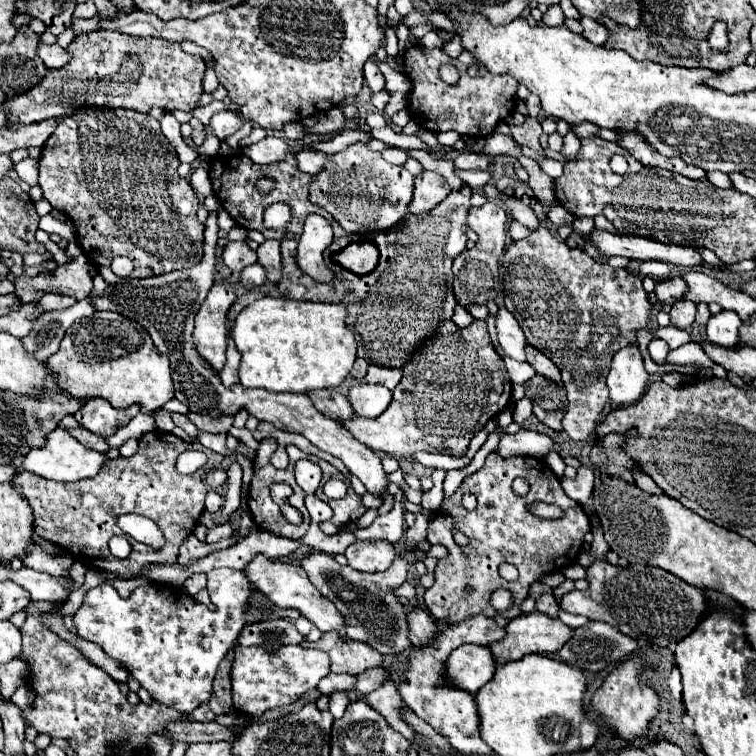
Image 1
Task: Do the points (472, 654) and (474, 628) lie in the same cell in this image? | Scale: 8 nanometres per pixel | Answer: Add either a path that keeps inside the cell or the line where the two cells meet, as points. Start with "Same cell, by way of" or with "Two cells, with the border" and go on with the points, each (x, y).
Two cells, with the border (473, 694), (457, 689), (445, 681), (444, 664), (447, 657), (457, 647), (465, 643), (488, 646)

